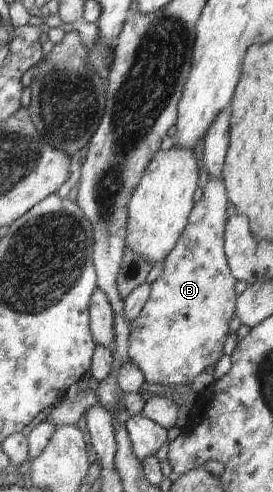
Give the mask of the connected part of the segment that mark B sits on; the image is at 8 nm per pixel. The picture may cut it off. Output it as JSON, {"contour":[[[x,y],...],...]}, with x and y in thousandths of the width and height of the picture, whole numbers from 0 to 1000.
{"contour":[[[744,360],[740,366],[740,384],[744,396],[696,429],[696,439],[689,441],[689,455],[667,472],[667,480],[652,486],[645,500],[630,506],[630,512],[615,516],[604,524],[608,533],[601,533],[601,549],[590,553],[586,563],[553,577],[553,596],[549,606],[531,614],[531,620],[520,624],[513,638],[484,650],[480,657],[480,677],[473,679],[473,705],[465,711],[476,736],[505,742],[505,748],[524,756],[531,764],[535,776],[546,776],[557,783],[557,789],[571,780],[586,780],[593,785],[652,785],[652,780],[700,780],[711,768],[725,764],[736,756],[747,756],[755,748],[769,748],[769,744],[784,744],[813,722],[821,722],[817,703],[835,677],[835,659],[842,650],[861,644],[861,618],[868,598],[857,591],[857,577],[864,577],[864,567],[842,549],[842,543],[832,535],[832,524],[817,506],[821,496],[821,478],[824,478],[824,459],[832,447],[839,445],[828,427],[835,427],[835,396],[832,386],[817,368],[817,362],[806,360]]]}

